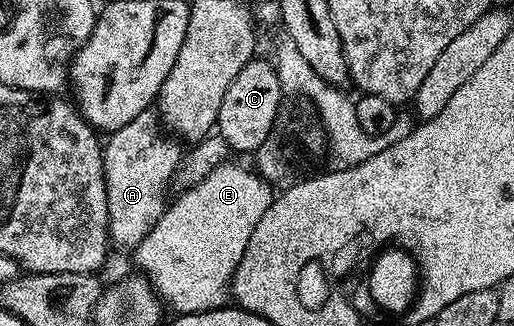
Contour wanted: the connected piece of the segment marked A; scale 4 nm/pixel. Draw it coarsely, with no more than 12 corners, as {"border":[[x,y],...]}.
{"border":[[154,110],[103,143],[107,233],[134,252],[184,148]]}

